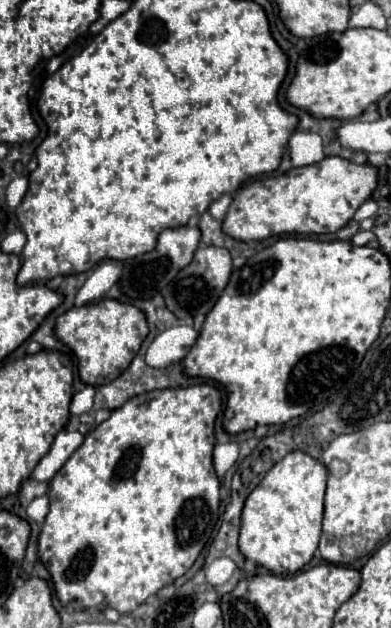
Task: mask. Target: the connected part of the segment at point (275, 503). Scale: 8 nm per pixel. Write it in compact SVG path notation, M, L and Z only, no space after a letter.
M296 450L276 462L244 502L238 540L242 556L280 576L302 570L312 560L322 534L324 492L326 468L306 452Z

